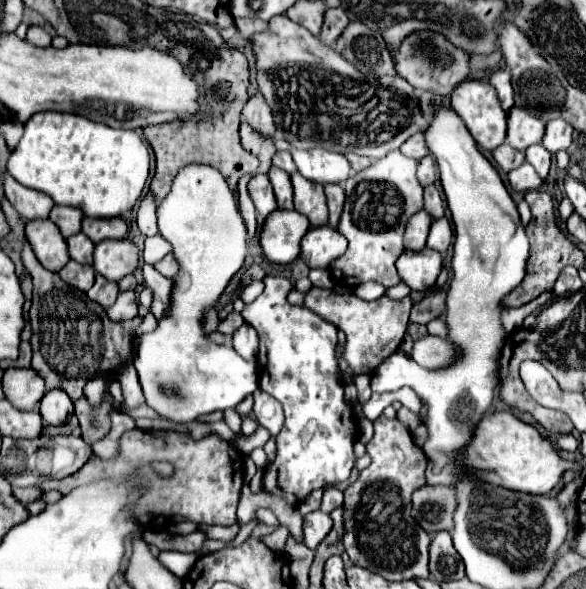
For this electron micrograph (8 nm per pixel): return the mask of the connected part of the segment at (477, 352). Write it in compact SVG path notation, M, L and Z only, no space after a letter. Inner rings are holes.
M441 101L433 105L433 111L435 115L425 129L425 141L427 149L437 159L441 185L455 225L453 279L447 295L445 323L449 325L447 339L459 347L461 357L451 367L429 371L403 351L395 351L375 369L375 375L371 375L371 389L375 393L385 393L407 385L427 403L425 425L429 427L429 439L423 445L423 451L439 471L449 455L471 441L475 423L491 407L493 389L497 387L497 361L507 337L507 331L501 325L501 299L525 277L529 239L499 173L481 155L465 123Z

